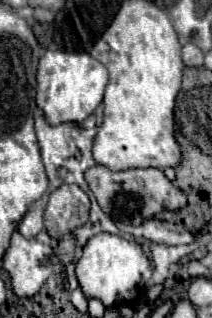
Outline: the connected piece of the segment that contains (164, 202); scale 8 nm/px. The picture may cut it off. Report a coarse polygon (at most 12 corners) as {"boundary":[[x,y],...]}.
{"boundary":[[157,168],[113,172],[85,180],[99,206],[125,224],[177,210],[187,196]]}

